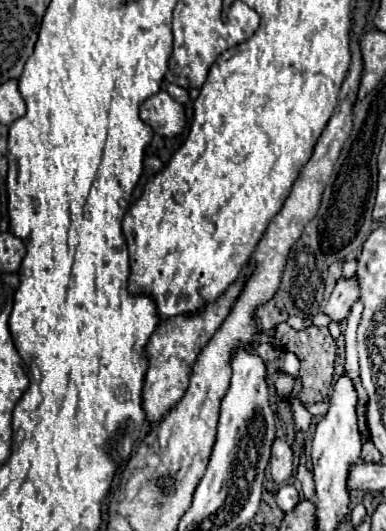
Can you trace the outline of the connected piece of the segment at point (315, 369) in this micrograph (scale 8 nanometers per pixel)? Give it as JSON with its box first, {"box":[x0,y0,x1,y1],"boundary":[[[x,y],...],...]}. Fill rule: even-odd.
{"box":[274,322,336,400],"boundary":[[[286,322],[278,324],[276,332],[274,332],[276,340],[286,346],[286,350],[294,352],[300,358],[300,378],[304,382],[304,390],[302,390],[302,400],[326,400],[328,392],[332,388],[334,382],[334,358],[336,358],[336,342],[330,336],[328,328],[324,326],[308,326],[304,330],[294,330],[290,328]]]}

